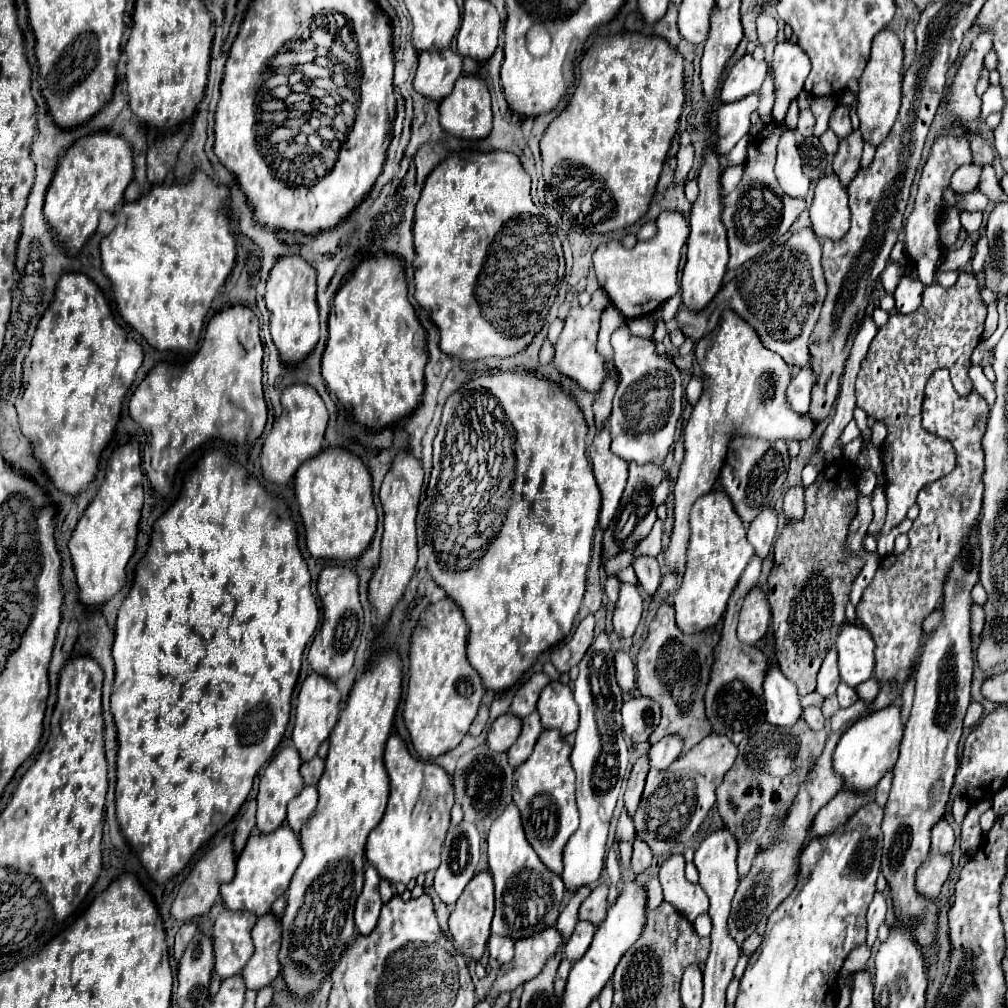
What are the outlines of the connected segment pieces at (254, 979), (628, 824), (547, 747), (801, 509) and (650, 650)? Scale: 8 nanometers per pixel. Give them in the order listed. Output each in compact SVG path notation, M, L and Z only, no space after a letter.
M273 913L259 917L251 931L251 937L253 937L255 953L245 965L241 975L245 979L247 989L261 989L269 985L281 971L281 963L279 963L281 921Z
M623 809L619 813L617 819L617 827L615 827L615 841L633 841L635 837L635 827L633 827L633 819L629 817L629 813Z
M545 729L539 735L529 759L513 771L513 803L521 811L527 841L553 873L561 873L563 849L579 825L575 805L575 773L569 765L569 753L571 745L563 739L563 735L557 729Z
M791 487L783 497L783 509L787 521L803 519L805 515L805 503L803 503L803 487Z
M667 603L659 605L635 663L639 693L661 705L661 723L651 733L649 743L657 743L669 733L679 733L685 737L685 753L689 747L697 745L703 737L709 735L709 725L705 725L703 713L703 693L709 681L709 665L713 663L713 647L717 641L719 635L715 629L705 629L693 635L683 633L675 623L673 607Z

